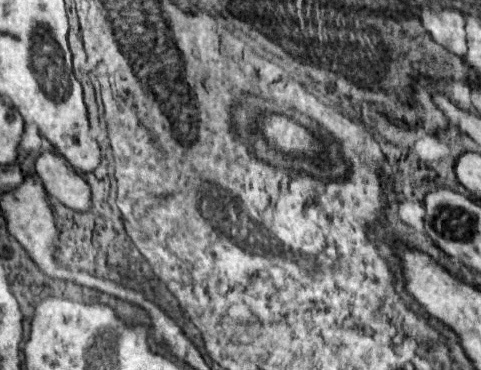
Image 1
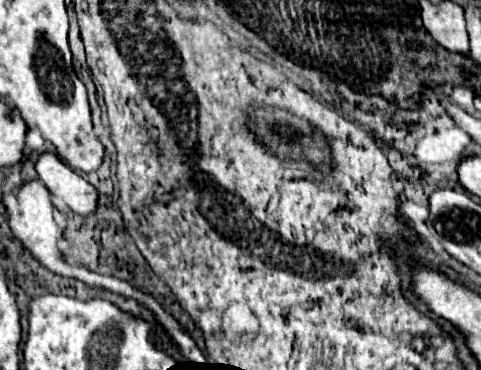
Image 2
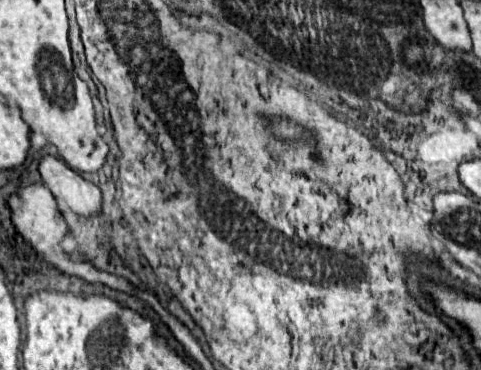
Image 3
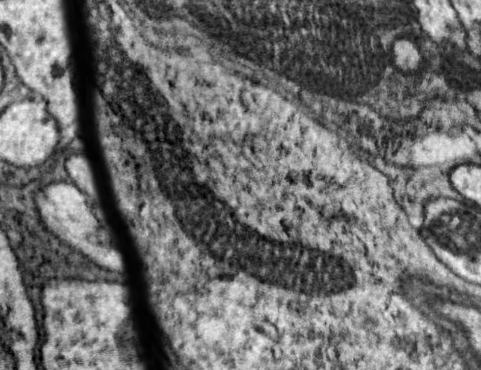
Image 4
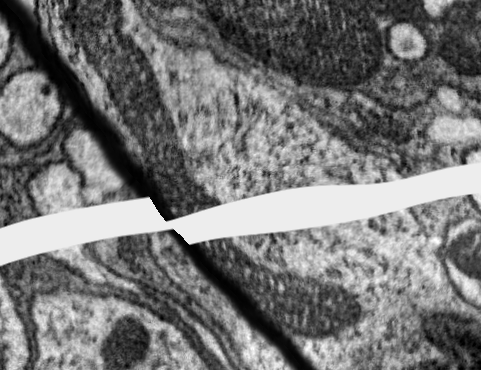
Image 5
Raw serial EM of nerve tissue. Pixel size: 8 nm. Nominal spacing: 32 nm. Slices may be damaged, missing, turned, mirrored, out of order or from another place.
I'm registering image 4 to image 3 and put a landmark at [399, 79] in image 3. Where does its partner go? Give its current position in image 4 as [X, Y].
[390, 81]

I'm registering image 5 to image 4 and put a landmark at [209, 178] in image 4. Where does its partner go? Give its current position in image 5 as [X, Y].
[199, 179]

